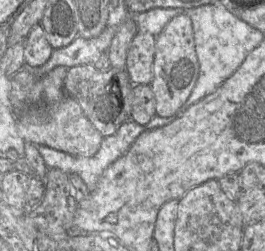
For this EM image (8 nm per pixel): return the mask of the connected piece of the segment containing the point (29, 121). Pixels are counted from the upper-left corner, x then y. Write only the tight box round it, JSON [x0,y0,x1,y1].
[16,66,104,157]

